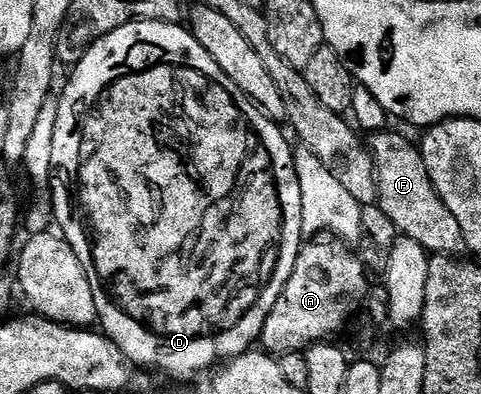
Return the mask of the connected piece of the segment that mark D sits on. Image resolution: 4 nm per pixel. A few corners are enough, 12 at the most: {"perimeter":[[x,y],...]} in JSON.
{"perimeter":[[182,24],[74,65],[50,198],[135,367],[247,353],[283,127]]}

